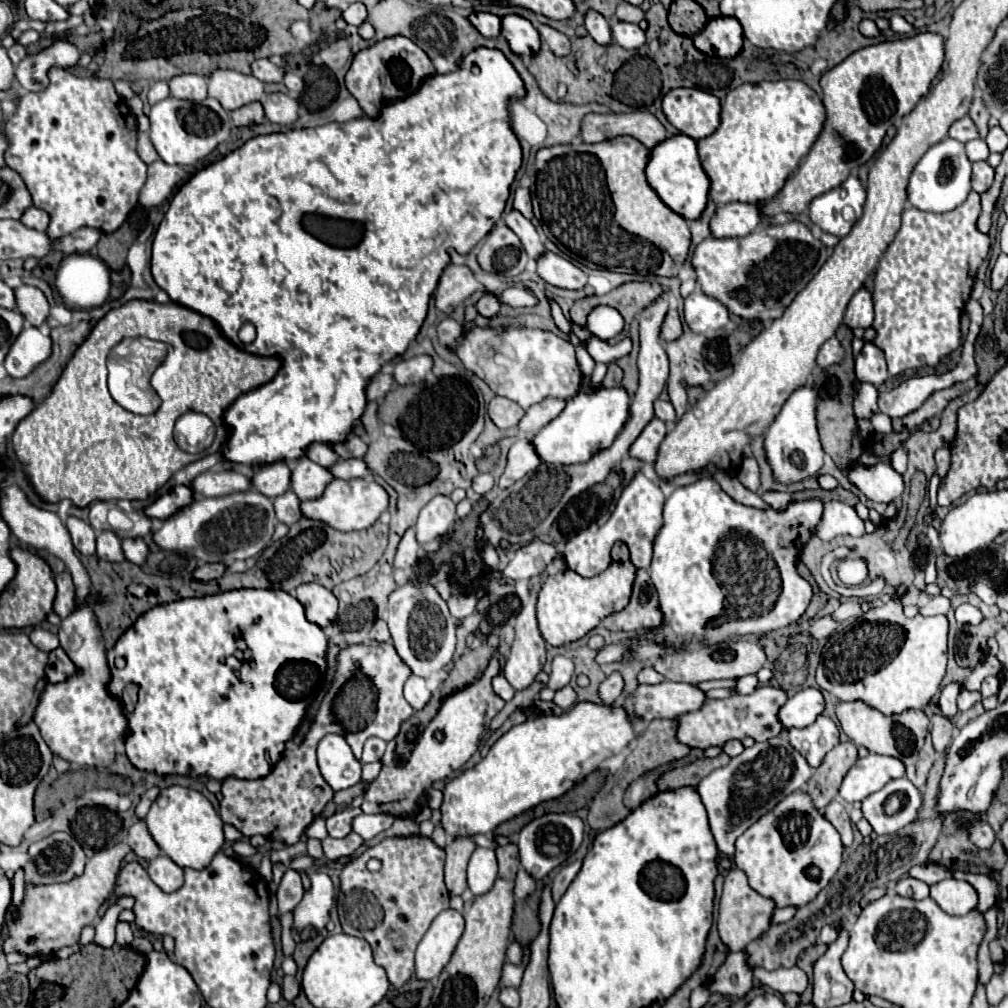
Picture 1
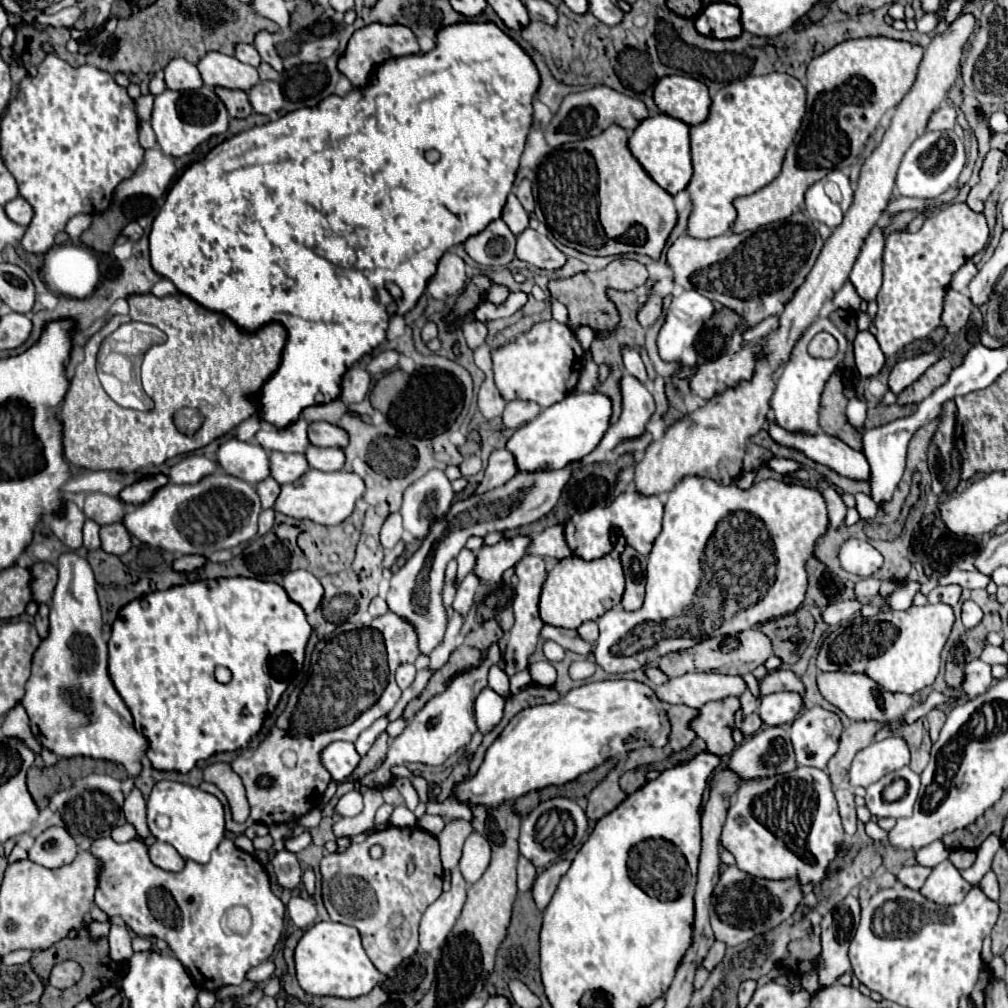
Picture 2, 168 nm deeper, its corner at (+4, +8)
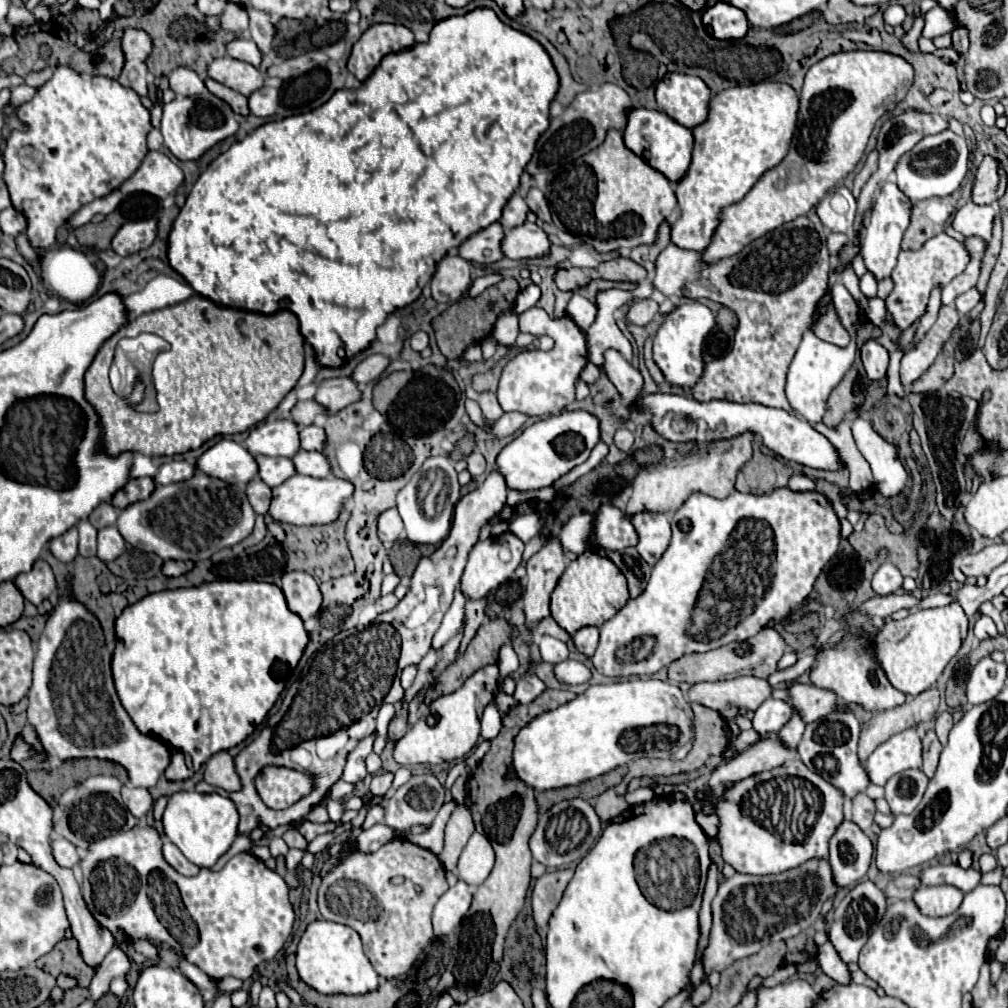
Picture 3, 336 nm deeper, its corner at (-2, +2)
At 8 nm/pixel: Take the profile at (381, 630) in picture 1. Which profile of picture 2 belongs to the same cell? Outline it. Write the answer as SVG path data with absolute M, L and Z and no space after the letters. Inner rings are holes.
M377 596L377 598L373 598L373 602L369 604L369 614L371 614L373 618L377 618L377 616L383 616L387 610L389 610L389 608L387 608L387 602L385 602L385 598L383 598L383 596Z

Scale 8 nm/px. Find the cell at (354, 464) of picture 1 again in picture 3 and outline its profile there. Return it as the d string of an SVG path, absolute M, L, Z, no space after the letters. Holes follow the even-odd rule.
M299 450L299 454L295 454L295 458L291 458L295 462L295 470L299 474L307 474L313 478L327 478L331 476L331 466L327 462L327 458L323 456L323 452L307 452L307 450Z

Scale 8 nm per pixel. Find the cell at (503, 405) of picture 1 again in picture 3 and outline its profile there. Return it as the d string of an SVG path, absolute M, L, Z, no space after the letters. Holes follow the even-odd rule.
M493 392L477 394L477 402L479 402L479 406L481 406L481 410L483 410L483 416L485 416L487 420L497 420L497 418L503 416L503 410L501 410L501 406L499 406L499 402L497 402L497 396L495 396Z

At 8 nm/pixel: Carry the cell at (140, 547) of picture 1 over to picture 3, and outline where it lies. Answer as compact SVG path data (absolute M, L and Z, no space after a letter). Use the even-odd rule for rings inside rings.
M107 526L107 528L99 530L99 534L97 534L97 556L103 562L115 560L117 556L123 554L123 550L125 550L125 540L115 526Z

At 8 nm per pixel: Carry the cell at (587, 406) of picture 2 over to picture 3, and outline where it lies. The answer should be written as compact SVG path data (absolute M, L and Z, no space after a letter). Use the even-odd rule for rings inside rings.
M575 410L575 412L561 412L557 416L549 416L545 420L539 420L531 426L527 426L515 440L511 440L497 456L495 464L497 470L503 474L507 488L517 490L517 492L529 492L529 490L539 490L545 486L551 486L557 478L561 478L563 474L567 474L575 462L585 460L589 456L589 452L593 450L593 446L599 442L599 420L583 410ZM567 432L575 432L581 434L585 440L585 450L579 452L575 458L565 458L555 450L553 440L561 434Z

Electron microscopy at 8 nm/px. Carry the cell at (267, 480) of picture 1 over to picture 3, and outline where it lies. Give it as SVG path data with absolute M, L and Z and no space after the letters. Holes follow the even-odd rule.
M221 438L209 450L205 450L197 458L195 468L231 484L247 484L253 476L257 476L257 462L253 454L249 454L243 444L237 444L227 438Z

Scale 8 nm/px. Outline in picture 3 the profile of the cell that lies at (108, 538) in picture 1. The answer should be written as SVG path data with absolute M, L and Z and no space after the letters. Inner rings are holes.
M81 520L77 524L79 530L79 554L95 556L97 554L97 530L89 524L89 520Z

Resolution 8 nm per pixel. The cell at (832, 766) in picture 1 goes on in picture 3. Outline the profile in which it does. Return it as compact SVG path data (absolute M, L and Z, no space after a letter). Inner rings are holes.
M929 688L923 694L913 696L913 700L891 710L877 712L869 722L863 724L859 738L859 758L865 760L881 742L889 740L893 734L905 730L907 726L917 726L935 716L939 706L939 690Z

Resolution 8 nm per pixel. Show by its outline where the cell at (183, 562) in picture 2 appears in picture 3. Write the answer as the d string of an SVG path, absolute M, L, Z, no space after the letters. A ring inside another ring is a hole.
M167 560L167 562L163 564L161 572L163 572L165 576L181 576L181 574L189 572L191 568L193 568L193 564L191 564L191 562L179 562L179 560Z

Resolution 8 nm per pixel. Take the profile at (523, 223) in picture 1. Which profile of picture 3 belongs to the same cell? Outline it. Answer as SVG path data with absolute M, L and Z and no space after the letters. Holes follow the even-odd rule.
M515 192L509 202L505 204L503 208L503 216L501 216L501 226L503 228L515 228L515 226L521 226L525 220L527 220L527 212L529 212L529 206L525 204L525 200Z

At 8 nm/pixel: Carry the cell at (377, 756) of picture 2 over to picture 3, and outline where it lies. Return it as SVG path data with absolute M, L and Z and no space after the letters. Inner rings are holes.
M399 708L399 710L395 712L395 716L393 716L391 724L389 724L389 738L391 738L391 740L397 740L397 738L401 738L401 736L407 732L407 728L409 728L407 716L409 716L407 708Z

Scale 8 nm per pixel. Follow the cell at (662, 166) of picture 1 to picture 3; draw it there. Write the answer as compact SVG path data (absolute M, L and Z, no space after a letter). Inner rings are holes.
M631 108L627 114L627 126L623 130L625 146L641 156L649 166L659 170L667 176L669 182L677 182L685 176L691 164L691 150L693 150L693 134L689 128L677 124L673 118L659 110L649 108Z

